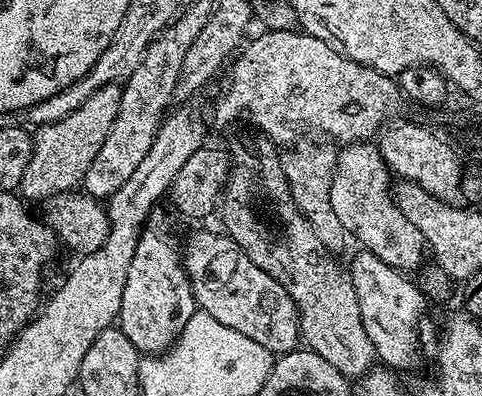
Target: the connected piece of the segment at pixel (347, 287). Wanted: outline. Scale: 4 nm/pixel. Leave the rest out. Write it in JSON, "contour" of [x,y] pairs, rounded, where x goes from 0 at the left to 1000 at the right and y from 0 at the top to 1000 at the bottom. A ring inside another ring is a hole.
{"contour":[[[521,341],[490,356],[477,374],[477,424],[473,460],[465,465],[461,505],[452,520],[452,540],[465,556],[463,586],[481,601],[510,644],[552,694],[577,705],[585,725],[593,725],[593,745],[610,755],[614,783],[622,790],[622,846],[629,869],[647,881],[685,927],[695,927],[718,955],[745,957],[774,929],[782,909],[776,876],[768,866],[768,846],[751,826],[751,785],[743,785],[743,745],[734,745],[728,687],[705,682],[705,669],[695,659],[691,641],[674,629],[672,616],[660,604],[651,573],[618,533],[602,462],[593,452],[593,432],[575,369],[546,341]]]}

